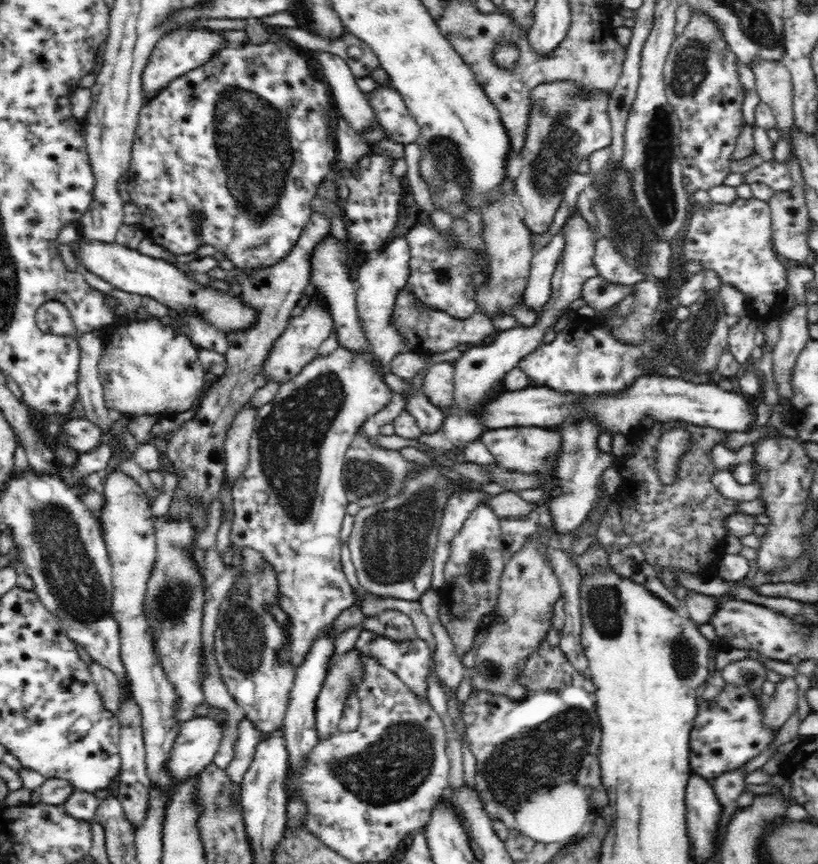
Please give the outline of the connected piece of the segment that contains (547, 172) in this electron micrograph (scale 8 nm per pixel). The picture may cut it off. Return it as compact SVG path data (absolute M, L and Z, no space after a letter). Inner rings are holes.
M556 81L540 83L537 87L534 87L531 90L530 98L532 98L532 106L534 106L534 108L532 108L532 112L529 112L529 125L527 126L525 142L523 144L524 150L522 150L520 154L522 169L520 175L514 180L514 183L516 196L518 197L518 199L520 199L520 205L522 205L523 208L523 219L525 225L533 232L533 234L542 234L543 232L546 232L546 230L548 230L550 226L552 226L554 214L556 214L556 210L558 210L558 207L560 206L560 196L563 194L564 188L567 186L567 182L564 182L564 176L570 176L572 172L576 172L576 166L578 166L578 162L580 162L580 160L582 160L584 156L589 157L593 152L610 146L613 137L613 130L610 126L609 114L606 113L609 99L606 99L605 94L598 94L598 97L596 98L585 98L585 90L578 90L574 81Z

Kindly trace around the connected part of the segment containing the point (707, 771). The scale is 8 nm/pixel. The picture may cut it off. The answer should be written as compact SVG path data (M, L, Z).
M726 685L720 696L712 702L702 702L698 707L690 735L690 767L695 775L706 780L716 779L723 773L742 768L759 756L774 742L774 733L764 729L762 705L752 697L748 687Z

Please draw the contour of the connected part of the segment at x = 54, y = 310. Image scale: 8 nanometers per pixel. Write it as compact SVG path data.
M48 302L38 310L35 324L40 331L56 336L76 335L70 312L60 302Z

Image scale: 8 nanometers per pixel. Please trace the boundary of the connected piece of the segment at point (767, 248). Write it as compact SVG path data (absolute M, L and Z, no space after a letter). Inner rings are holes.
M738 197L731 205L712 203L709 207L692 203L686 226L684 259L697 260L718 274L752 304L756 311L767 312L774 298L784 294L784 266L772 252L772 216L768 202Z

